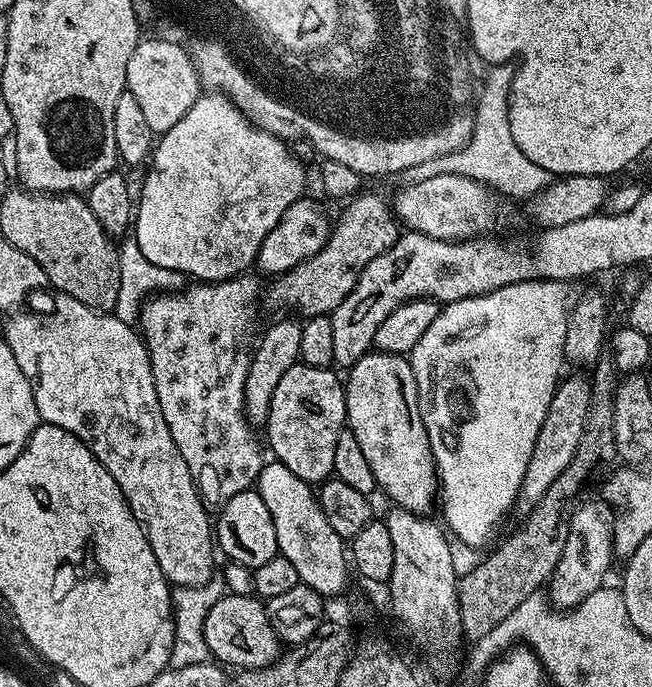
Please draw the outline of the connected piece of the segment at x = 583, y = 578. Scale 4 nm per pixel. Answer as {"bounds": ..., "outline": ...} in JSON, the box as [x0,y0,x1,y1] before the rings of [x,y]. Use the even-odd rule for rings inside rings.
{"bounds":[546,499,616,610],"outline":[[[585,499],[572,513],[562,558],[558,558],[558,566],[546,585],[549,601],[560,610],[578,607],[586,598],[590,598],[590,594],[605,587],[607,580],[604,579],[612,568],[616,517],[603,499],[587,500]]]}

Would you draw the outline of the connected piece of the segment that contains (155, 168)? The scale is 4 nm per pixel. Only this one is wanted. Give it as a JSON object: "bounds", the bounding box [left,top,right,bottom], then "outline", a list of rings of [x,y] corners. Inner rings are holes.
{"bounds":[134,94,308,282],"outline":[[[201,94],[194,102],[194,106],[190,106],[182,122],[178,122],[178,126],[159,137],[150,156],[151,164],[152,169],[149,170],[148,177],[140,188],[140,196],[138,192],[138,199],[134,204],[134,235],[138,240],[139,249],[149,262],[165,267],[166,270],[180,271],[185,278],[191,278],[196,282],[215,282],[245,275],[255,265],[256,255],[266,234],[270,234],[270,230],[278,226],[282,214],[286,214],[286,210],[290,210],[290,206],[294,206],[294,202],[298,202],[305,195],[304,183],[308,180],[307,174],[304,173],[306,164],[294,156],[291,147],[274,134],[252,124],[223,94]]]}

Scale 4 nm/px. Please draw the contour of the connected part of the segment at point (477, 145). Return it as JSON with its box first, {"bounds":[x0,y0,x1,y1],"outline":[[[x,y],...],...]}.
{"bounds":[463,65,553,198],"outline":[[[491,65],[489,76],[482,81],[484,88],[476,100],[474,109],[473,134],[463,153],[468,156],[468,168],[463,171],[466,178],[482,183],[501,197],[525,196],[531,198],[553,183],[552,173],[542,170],[538,162],[530,162],[522,150],[518,150],[518,142],[514,142],[514,134],[510,134],[510,118],[508,117],[508,99],[512,93],[512,83],[516,77],[517,65]]]}

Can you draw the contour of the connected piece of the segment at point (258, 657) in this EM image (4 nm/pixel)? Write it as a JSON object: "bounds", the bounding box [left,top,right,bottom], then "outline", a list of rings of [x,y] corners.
{"bounds":[204,594,282,670],"outline":[[[225,594],[221,600],[214,602],[210,614],[206,616],[204,633],[209,653],[221,665],[237,664],[235,667],[240,670],[270,666],[282,652],[282,642],[274,634],[268,621],[265,601],[255,595]]]}

